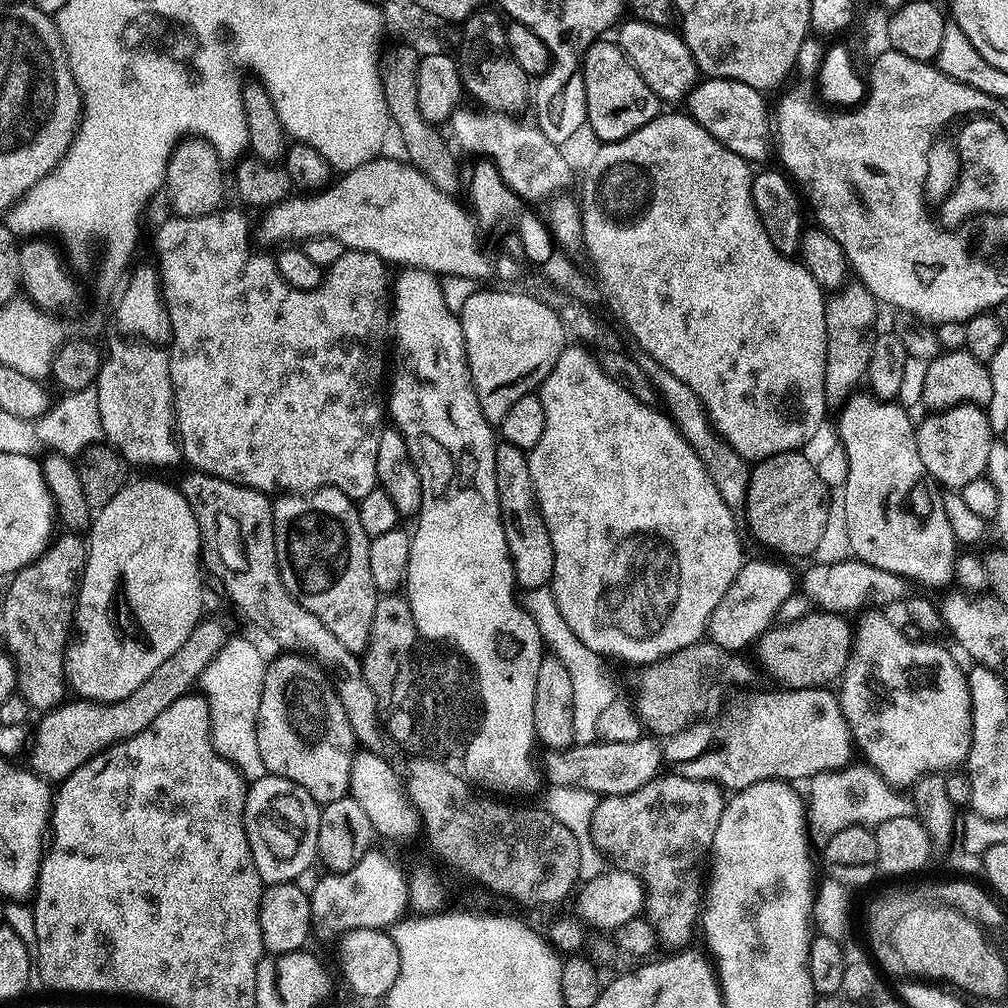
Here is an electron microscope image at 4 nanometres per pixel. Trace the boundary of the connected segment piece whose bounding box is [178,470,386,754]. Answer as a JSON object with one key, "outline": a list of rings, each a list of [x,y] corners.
{"outline":[[[189,471],[189,476],[184,476],[178,481],[180,492],[190,502],[194,510],[194,518],[198,522],[198,530],[202,544],[202,564],[214,579],[220,580],[224,592],[236,603],[236,608],[252,624],[257,624],[272,640],[281,644],[281,649],[297,650],[302,654],[311,654],[319,660],[327,669],[330,669],[336,685],[338,698],[342,698],[342,707],[346,710],[346,718],[350,718],[350,730],[354,730],[354,738],[357,745],[365,753],[380,754],[385,750],[385,729],[382,727],[382,711],[378,708],[378,700],[363,674],[361,657],[355,652],[346,650],[326,626],[310,610],[306,610],[286,590],[286,586],[280,577],[278,562],[276,561],[276,535],[274,534],[274,522],[272,521],[273,501],[265,493],[247,488],[234,482],[226,482],[217,476],[211,476],[205,472]]]}

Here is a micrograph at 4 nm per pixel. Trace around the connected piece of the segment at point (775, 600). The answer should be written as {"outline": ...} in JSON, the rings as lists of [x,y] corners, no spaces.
{"outline":[[[749,559],[738,570],[738,578],[722,594],[722,602],[714,610],[708,623],[710,640],[727,651],[739,653],[747,644],[755,645],[760,637],[777,623],[780,607],[792,596],[792,572],[784,564],[772,560]]]}

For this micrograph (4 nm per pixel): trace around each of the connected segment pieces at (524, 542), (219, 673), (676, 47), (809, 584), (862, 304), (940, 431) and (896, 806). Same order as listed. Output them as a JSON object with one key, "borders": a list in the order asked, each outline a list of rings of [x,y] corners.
{"borders":[[[[500,442],[496,446],[494,462],[500,495],[500,517],[506,530],[506,546],[510,550],[517,585],[524,590],[545,587],[554,574],[554,546],[540,513],[540,504],[536,501],[534,482],[530,478],[528,452],[513,444]]],[[[232,638],[217,654],[214,662],[206,666],[202,677],[202,692],[208,698],[212,715],[212,745],[248,782],[269,775],[266,762],[262,762],[262,753],[258,750],[256,733],[265,667],[266,656],[260,653],[254,641]]],[[[635,18],[626,20],[619,25],[621,28],[618,43],[621,50],[628,55],[634,70],[642,74],[642,82],[646,82],[646,86],[650,86],[650,90],[654,90],[654,94],[662,102],[683,101],[698,83],[698,69],[683,36],[679,31],[662,24],[651,24]]],[[[855,558],[836,560],[833,564],[818,564],[804,576],[804,592],[813,600],[817,609],[826,612],[853,614],[859,608],[868,610],[888,610],[891,604],[907,601],[910,593],[909,581],[890,570],[878,570]]],[[[859,282],[851,283],[844,291],[827,301],[824,305],[826,310],[826,382],[824,383],[824,393],[829,405],[841,405],[845,398],[853,391],[852,386],[860,381],[868,373],[868,360],[871,357],[872,340],[868,331],[872,328],[872,323],[876,320],[876,308],[878,301],[870,294],[870,290]]],[[[959,404],[943,412],[932,412],[921,424],[919,421],[915,429],[922,466],[937,485],[945,484],[948,488],[959,490],[966,486],[966,482],[974,482],[974,478],[987,473],[994,433],[983,407]]],[[[867,764],[850,766],[839,772],[825,773],[821,780],[809,783],[810,802],[806,810],[806,836],[816,847],[823,847],[838,831],[850,826],[875,828],[893,818],[912,817],[917,813],[913,799],[888,785]]]]}

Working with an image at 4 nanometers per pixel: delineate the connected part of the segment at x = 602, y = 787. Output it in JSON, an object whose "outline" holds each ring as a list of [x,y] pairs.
{"outline":[[[644,734],[634,742],[604,742],[592,741],[591,744],[576,744],[571,748],[563,749],[559,753],[558,764],[562,767],[562,785],[574,783],[582,789],[592,791],[599,796],[625,796],[634,790],[640,789],[659,775],[660,766],[664,764],[663,747],[661,743],[651,735]]]}

